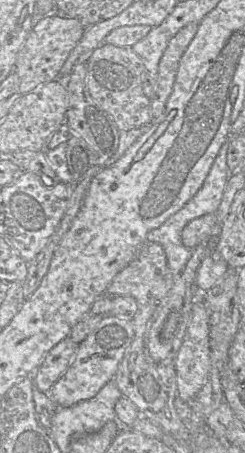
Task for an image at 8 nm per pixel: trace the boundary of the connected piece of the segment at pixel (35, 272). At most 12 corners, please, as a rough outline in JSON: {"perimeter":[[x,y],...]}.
{"perimeter":[[83,53],[66,83],[67,209],[28,263],[28,298],[47,274],[92,178],[112,165],[121,130],[92,98]]}

